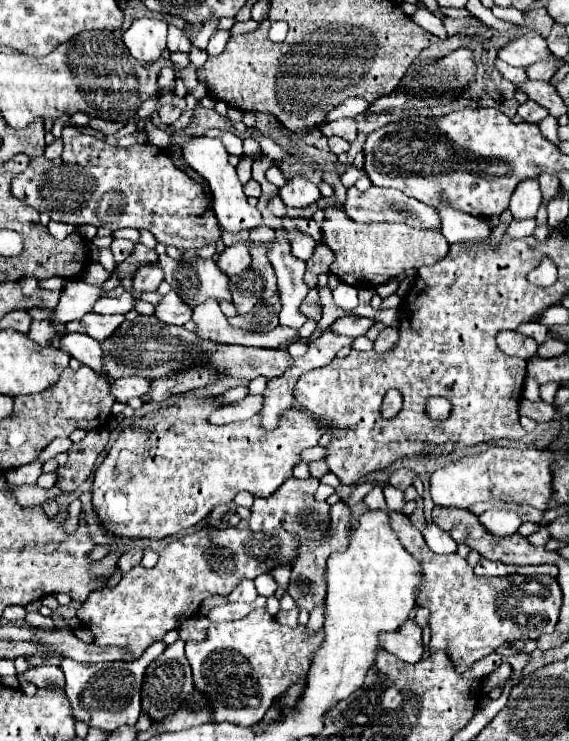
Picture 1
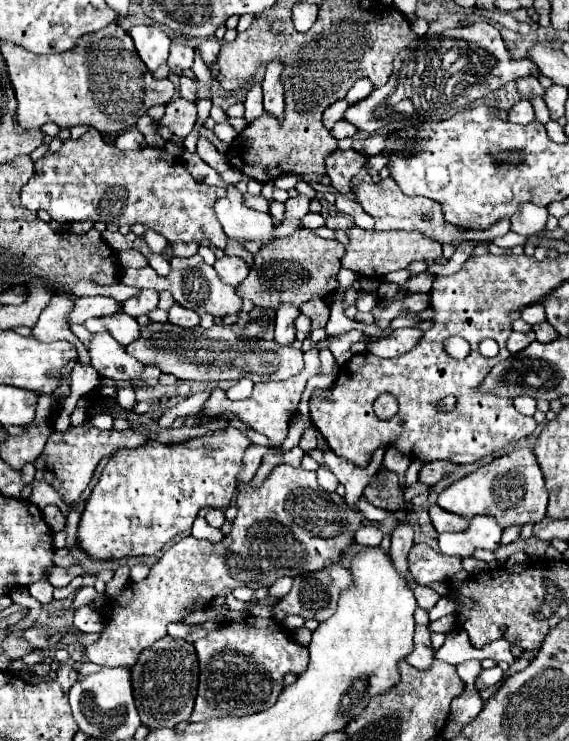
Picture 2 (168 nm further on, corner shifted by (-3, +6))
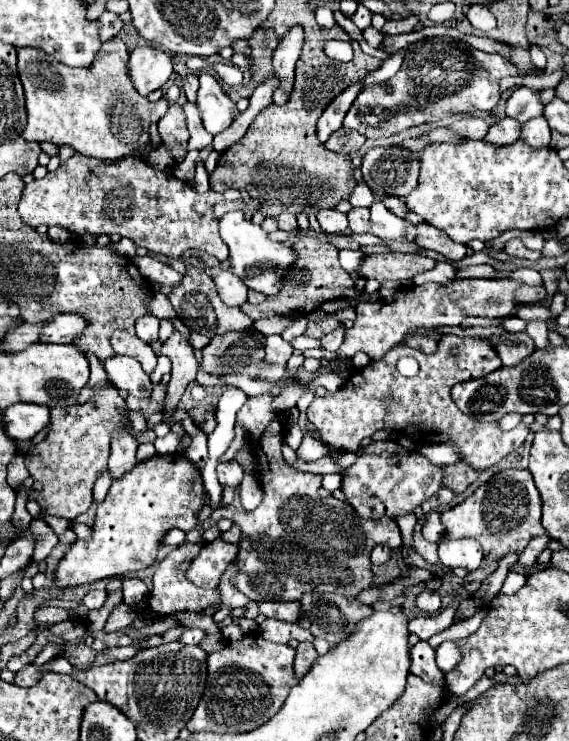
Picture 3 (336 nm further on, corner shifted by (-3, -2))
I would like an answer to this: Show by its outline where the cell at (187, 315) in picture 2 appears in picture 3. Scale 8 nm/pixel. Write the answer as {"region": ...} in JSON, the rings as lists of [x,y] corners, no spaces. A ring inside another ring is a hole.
{"region":[[[174,330],[172,336],[162,344],[160,352],[166,354],[172,360],[172,372],[170,372],[172,374],[172,380],[168,384],[166,410],[164,410],[164,422],[168,422],[170,420],[170,412],[176,408],[182,392],[196,378],[198,362],[196,362],[196,356],[194,356],[194,348],[190,344],[190,338],[184,336],[178,330]]]}

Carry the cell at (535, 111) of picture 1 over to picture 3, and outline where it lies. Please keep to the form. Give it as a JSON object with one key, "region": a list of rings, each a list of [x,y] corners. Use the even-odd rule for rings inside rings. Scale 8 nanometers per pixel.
{"region":[[[502,118],[490,126],[484,140],[490,144],[496,144],[496,146],[512,144],[520,138],[520,130],[522,130],[522,124],[516,118]]]}

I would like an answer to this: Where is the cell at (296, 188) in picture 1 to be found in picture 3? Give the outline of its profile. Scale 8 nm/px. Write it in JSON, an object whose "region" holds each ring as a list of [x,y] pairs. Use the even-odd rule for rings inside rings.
{"region":[[[282,212],[278,216],[278,228],[280,230],[294,230],[298,226],[296,222],[296,214],[290,214],[290,212]]]}

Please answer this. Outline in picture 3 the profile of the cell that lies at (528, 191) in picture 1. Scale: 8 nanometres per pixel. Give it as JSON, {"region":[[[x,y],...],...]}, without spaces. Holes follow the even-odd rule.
{"region":[[[512,238],[512,240],[508,240],[504,252],[510,257],[525,258],[529,260],[538,260],[543,257],[541,251],[526,250],[526,246],[524,246],[524,242],[522,242],[520,238]]]}

